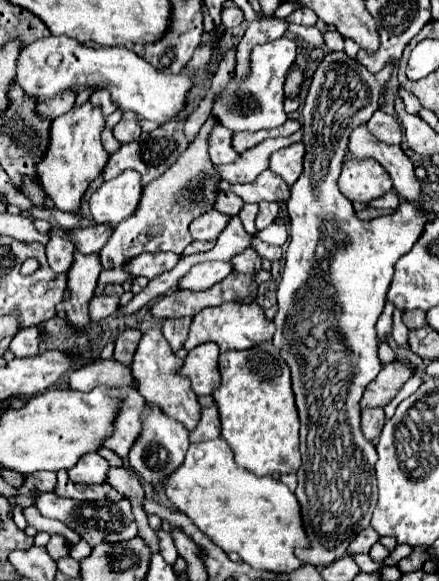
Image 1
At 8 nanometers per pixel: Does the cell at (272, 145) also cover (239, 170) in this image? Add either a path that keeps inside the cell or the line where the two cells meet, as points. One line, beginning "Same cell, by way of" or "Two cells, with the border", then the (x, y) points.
Same cell, by way of (255, 160)

